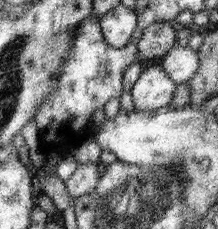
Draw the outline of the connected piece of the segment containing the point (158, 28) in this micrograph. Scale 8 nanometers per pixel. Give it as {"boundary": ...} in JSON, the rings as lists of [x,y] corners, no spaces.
{"boundary":[[[156,21],[152,23],[137,39],[138,59],[148,64],[167,55],[175,46],[179,45],[175,31],[171,22]]]}

